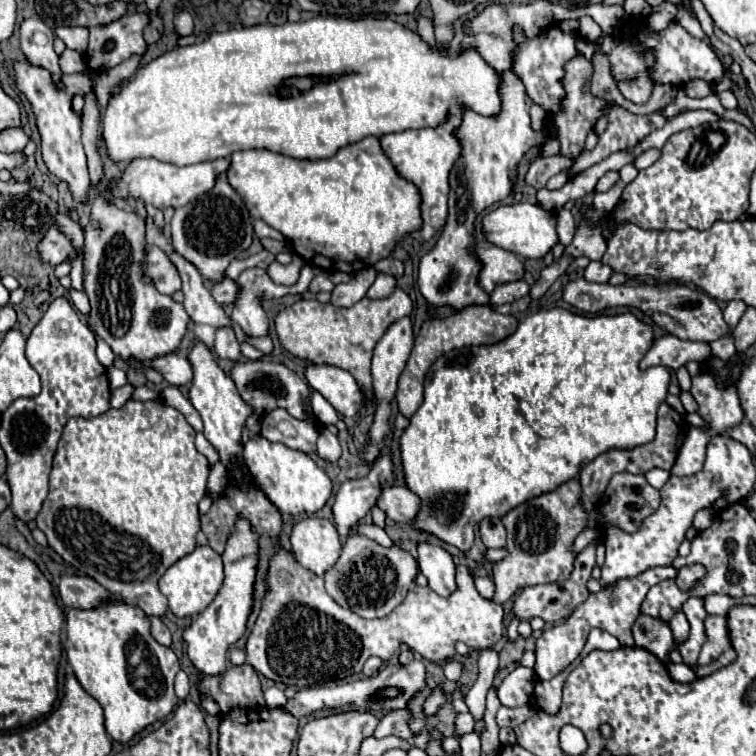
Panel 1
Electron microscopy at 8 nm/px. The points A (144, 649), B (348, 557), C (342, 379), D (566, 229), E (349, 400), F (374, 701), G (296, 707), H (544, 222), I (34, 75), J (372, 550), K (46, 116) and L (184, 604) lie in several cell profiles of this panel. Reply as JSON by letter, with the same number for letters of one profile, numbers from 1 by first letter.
{"A":1,"B":2,"C":3,"D":4,"E":3,"F":5,"G":5,"H":6,"I":7,"J":2,"K":7,"L":8}

